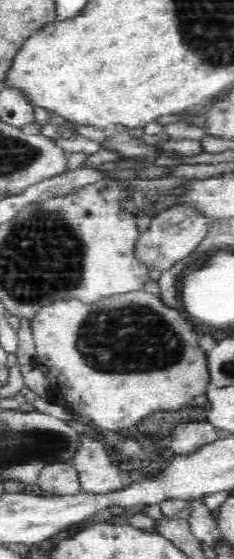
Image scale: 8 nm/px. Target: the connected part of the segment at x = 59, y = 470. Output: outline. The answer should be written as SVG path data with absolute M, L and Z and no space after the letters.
M66 460L43 467L36 484L46 495L73 495L82 491L77 468Z

